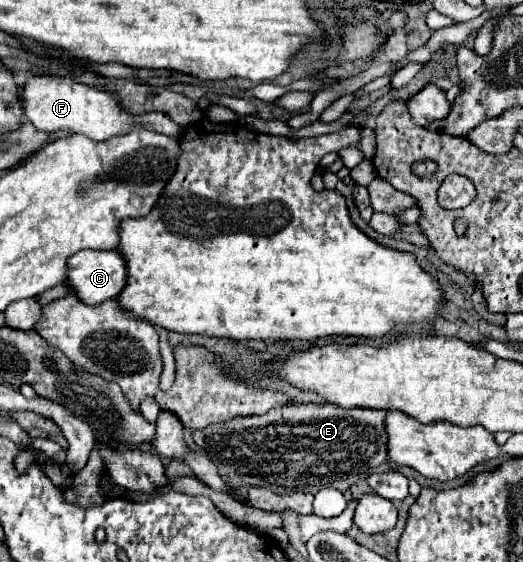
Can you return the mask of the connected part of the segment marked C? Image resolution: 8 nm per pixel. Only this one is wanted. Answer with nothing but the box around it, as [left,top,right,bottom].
[66,250,126,304]

